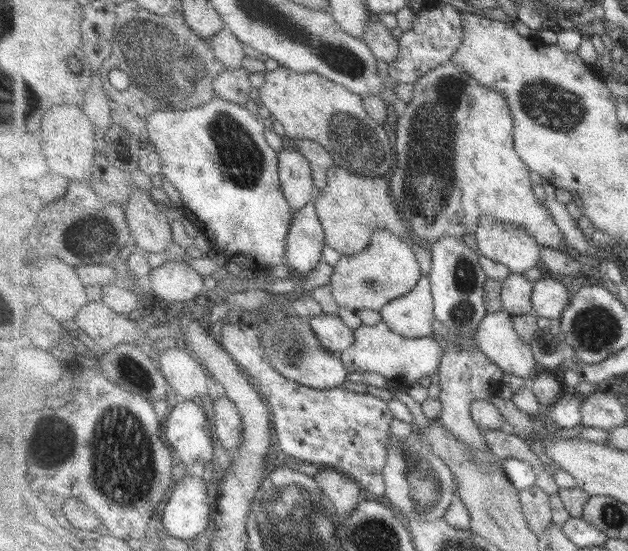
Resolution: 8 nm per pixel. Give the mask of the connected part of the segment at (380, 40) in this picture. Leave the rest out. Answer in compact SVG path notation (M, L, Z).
M378 19L373 24L369 24L363 42L370 47L375 58L387 64L391 64L399 58L398 40L395 40L391 30L385 24L381 24Z

